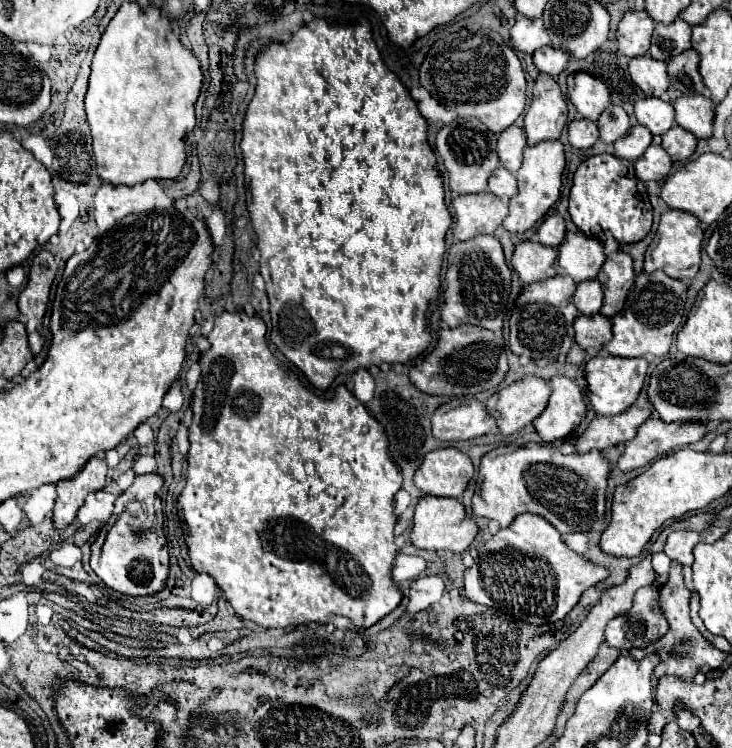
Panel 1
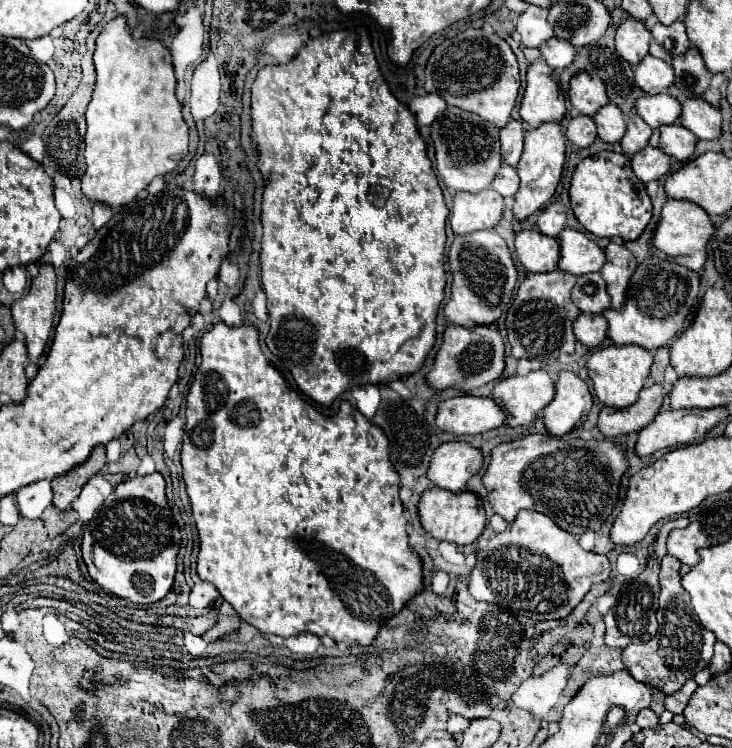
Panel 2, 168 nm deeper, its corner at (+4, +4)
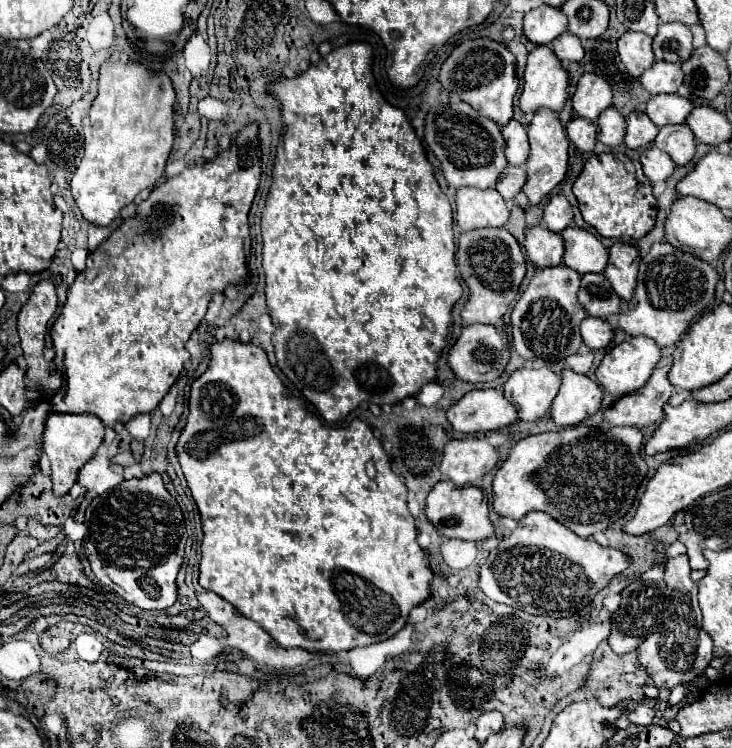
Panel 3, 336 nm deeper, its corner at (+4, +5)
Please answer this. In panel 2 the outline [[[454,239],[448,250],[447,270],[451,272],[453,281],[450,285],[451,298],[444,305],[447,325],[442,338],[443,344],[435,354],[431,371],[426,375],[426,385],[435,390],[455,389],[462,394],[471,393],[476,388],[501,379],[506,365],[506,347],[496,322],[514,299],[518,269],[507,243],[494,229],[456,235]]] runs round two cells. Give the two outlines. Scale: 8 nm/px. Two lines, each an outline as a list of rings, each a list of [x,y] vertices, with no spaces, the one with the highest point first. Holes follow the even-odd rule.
[[[494,229],[456,235],[449,248],[448,263],[452,274],[451,298],[444,306],[447,324],[474,327],[494,326],[512,299],[518,280],[517,263],[512,259],[507,243]]]
[[[447,324],[443,344],[435,354],[431,371],[426,375],[426,385],[435,390],[455,389],[462,394],[500,380],[506,365],[506,347],[497,327],[496,324],[474,327]]]

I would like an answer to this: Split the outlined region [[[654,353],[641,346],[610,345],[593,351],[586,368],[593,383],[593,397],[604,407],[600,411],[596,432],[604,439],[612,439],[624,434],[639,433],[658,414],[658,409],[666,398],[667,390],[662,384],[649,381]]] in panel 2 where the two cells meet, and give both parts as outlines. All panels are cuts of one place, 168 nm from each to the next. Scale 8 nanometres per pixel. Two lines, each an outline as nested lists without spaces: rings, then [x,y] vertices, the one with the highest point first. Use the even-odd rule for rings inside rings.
[[[610,345],[604,348],[598,347],[593,351],[586,368],[589,370],[589,378],[593,383],[593,397],[600,404],[612,408],[626,408],[637,401],[638,394],[649,382],[650,368],[654,362],[654,353],[641,349],[641,346]]]
[[[647,382],[640,390],[637,401],[626,408],[604,406],[599,414],[596,432],[604,439],[624,434],[639,433],[658,414],[666,398],[667,390],[662,384]]]

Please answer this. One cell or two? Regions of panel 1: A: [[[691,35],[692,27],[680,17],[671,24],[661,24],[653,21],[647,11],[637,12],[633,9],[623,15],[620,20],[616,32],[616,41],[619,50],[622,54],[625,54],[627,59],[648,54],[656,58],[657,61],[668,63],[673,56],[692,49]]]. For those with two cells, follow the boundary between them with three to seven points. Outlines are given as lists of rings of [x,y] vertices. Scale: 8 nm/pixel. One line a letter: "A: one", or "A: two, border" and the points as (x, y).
A: two, border (656, 23), (653, 26), (650, 46), (647, 50), (648, 53)

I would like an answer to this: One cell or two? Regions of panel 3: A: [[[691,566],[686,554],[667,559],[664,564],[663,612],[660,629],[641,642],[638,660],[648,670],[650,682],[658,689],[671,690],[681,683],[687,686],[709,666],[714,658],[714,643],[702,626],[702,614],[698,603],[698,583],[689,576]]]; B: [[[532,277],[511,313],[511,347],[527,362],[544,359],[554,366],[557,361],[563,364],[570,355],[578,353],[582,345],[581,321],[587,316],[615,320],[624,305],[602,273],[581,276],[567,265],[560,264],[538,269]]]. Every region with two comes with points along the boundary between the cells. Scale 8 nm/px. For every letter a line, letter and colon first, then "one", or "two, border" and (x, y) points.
A: one
B: two, border (582, 276), (577, 291), (577, 300), (587, 315)

